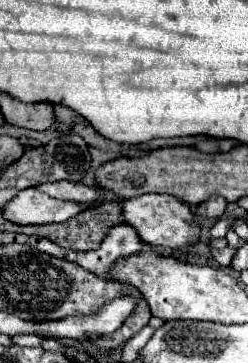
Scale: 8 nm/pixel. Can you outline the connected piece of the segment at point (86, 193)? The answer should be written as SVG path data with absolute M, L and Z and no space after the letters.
M47 182L47 184L35 186L35 190L45 192L57 200L77 200L77 202L89 202L89 204L97 204L105 200L93 188L87 188L85 184L79 184L79 182Z

